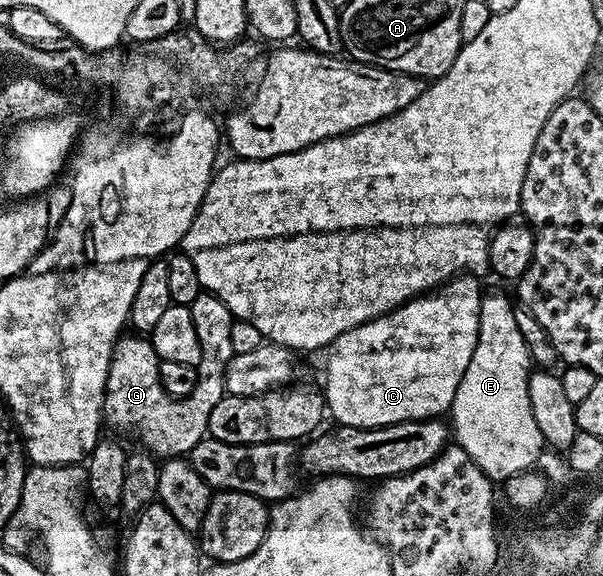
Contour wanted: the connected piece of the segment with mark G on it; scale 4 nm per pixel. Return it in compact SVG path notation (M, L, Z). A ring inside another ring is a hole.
M203 293L190 303L189 309L202 350L196 389L192 389L190 395L175 399L162 388L156 349L149 338L138 333L126 333L119 338L106 382L106 400L102 406L105 426L114 431L131 431L150 455L162 461L189 456L193 447L207 438L208 417L226 394L226 370L235 355L232 349L235 317L228 305L224 305L220 297Z

